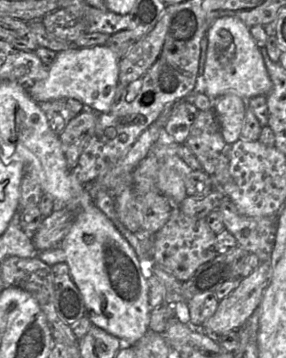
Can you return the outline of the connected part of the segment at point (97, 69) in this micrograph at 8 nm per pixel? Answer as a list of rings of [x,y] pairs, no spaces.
[[[106,45],[89,48],[71,47],[56,55],[53,63],[48,67],[48,75],[45,79],[34,83],[29,87],[28,93],[38,103],[44,103],[59,99],[76,99],[85,109],[94,112],[106,113],[111,109],[119,80],[120,59]]]

